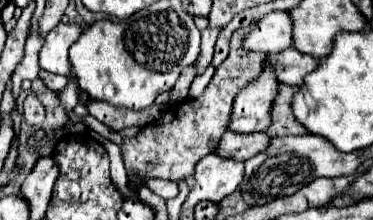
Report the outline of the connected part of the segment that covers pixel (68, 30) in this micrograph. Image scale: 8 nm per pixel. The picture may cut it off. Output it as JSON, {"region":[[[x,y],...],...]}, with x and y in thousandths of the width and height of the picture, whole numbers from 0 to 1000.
{"region":[[[204,100],[182,109],[155,109],[139,145],[129,145],[123,191],[107,227],[107,300],[129,327],[150,336],[188,336],[193,327],[193,282],[182,255],[182,218],[193,191],[209,182],[220,155],[220,118]]]}

